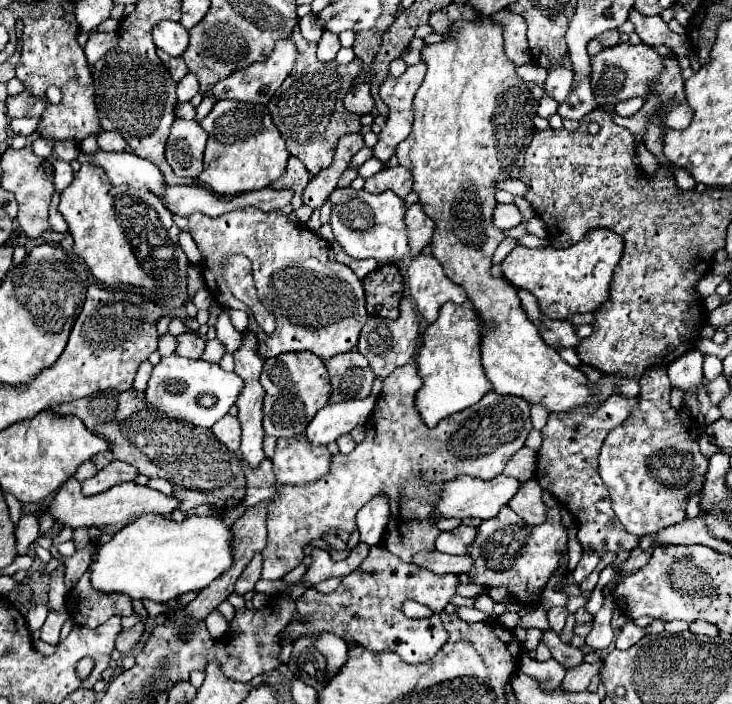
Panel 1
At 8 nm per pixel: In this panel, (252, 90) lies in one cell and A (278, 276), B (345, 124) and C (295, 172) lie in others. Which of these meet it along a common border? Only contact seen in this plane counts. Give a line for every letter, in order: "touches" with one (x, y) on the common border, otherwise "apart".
A: apart
B: touches (291, 68)
C: apart

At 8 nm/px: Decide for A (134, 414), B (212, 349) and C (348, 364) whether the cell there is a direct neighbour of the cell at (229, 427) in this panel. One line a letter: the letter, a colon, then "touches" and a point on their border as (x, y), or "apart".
A: touches (221, 442)
B: apart
C: apart

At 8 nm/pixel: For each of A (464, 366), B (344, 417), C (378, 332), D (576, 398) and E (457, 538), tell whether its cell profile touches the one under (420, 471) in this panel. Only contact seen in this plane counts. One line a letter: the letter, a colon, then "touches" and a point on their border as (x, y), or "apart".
A: touches (422, 386)
B: touches (371, 412)
C: touches (408, 361)
D: touches (513, 395)
E: touches (435, 540)

